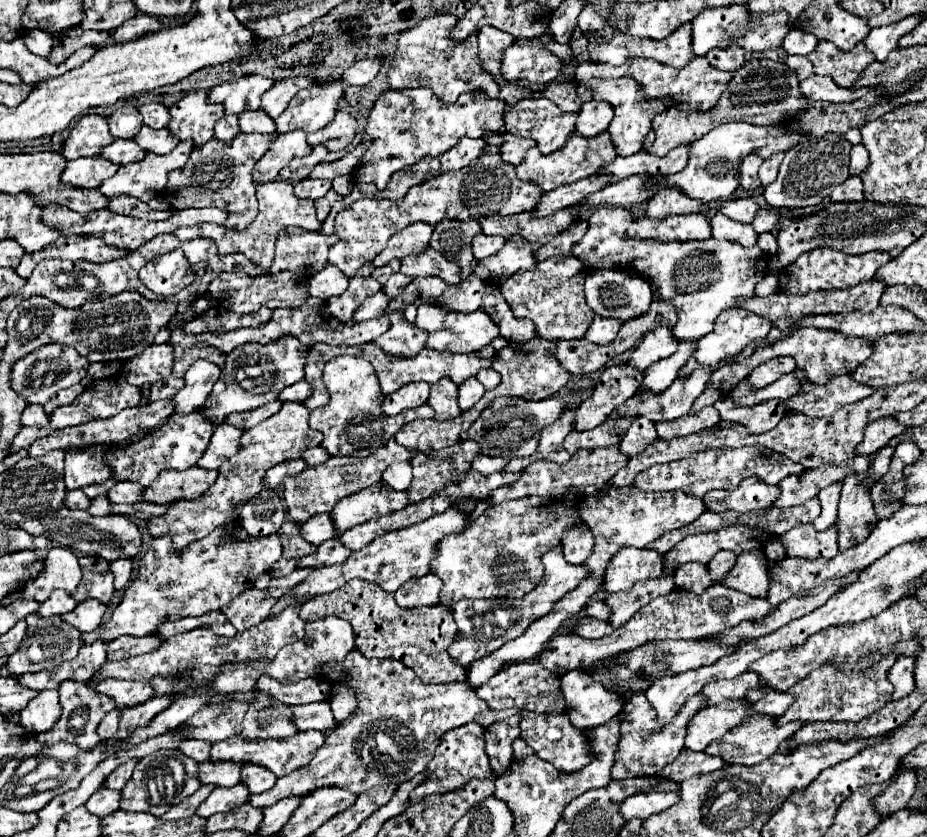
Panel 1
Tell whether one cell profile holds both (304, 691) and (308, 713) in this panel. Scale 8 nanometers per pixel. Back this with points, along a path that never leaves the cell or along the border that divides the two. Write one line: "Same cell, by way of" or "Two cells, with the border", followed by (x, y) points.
Two cells, with the border (291, 708), (296, 707), (296, 705), (328, 701)

